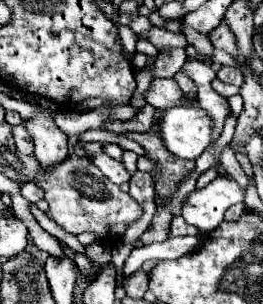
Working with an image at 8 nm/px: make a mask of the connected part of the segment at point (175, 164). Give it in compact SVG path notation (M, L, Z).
M156 109L152 126L149 131L145 133L134 132L126 133L130 134L132 140L136 140L142 148L148 150L148 158L152 158L158 166L158 172L154 172L154 178L156 178L156 192L162 196L162 198L170 198L172 192L176 190L178 182L188 176L194 168L194 162L190 160L180 160L176 158L174 154L170 154L158 134L158 128L156 128L156 122L158 118L162 116L162 109Z

